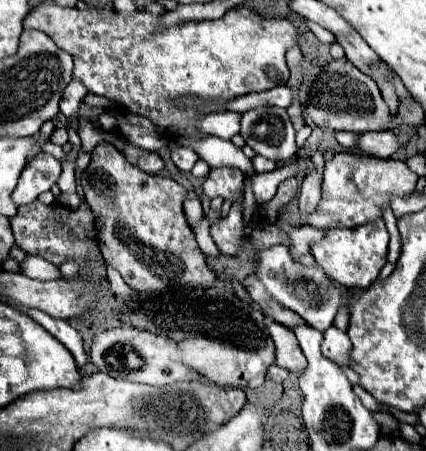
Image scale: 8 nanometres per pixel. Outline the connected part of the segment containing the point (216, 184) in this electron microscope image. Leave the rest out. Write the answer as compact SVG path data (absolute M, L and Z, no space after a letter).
M231 166L211 168L211 172L203 184L203 192L209 198L223 196L225 200L235 200L241 194L243 180L245 180L245 174L239 168L231 168Z

